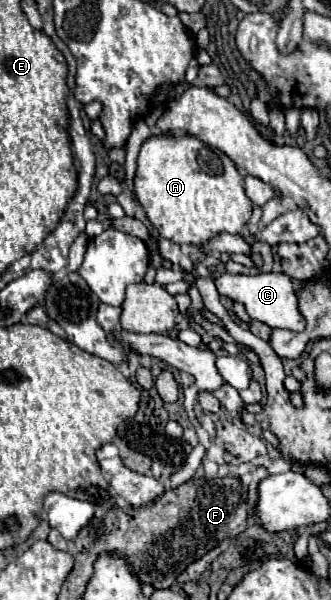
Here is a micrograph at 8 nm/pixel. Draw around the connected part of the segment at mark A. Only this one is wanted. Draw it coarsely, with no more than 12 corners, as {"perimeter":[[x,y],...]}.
{"perimeter":[[194,136],[144,140],[136,198],[160,236],[198,246],[252,216],[244,178],[210,174]]}

